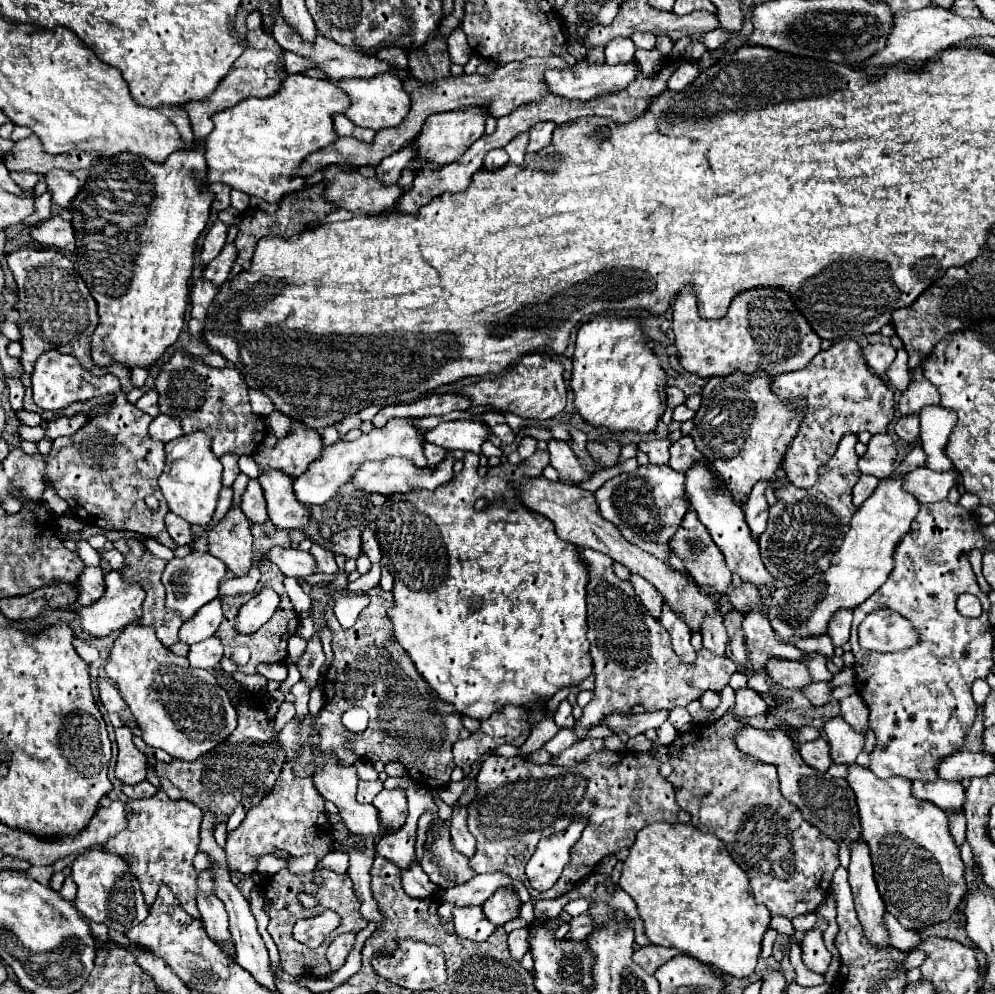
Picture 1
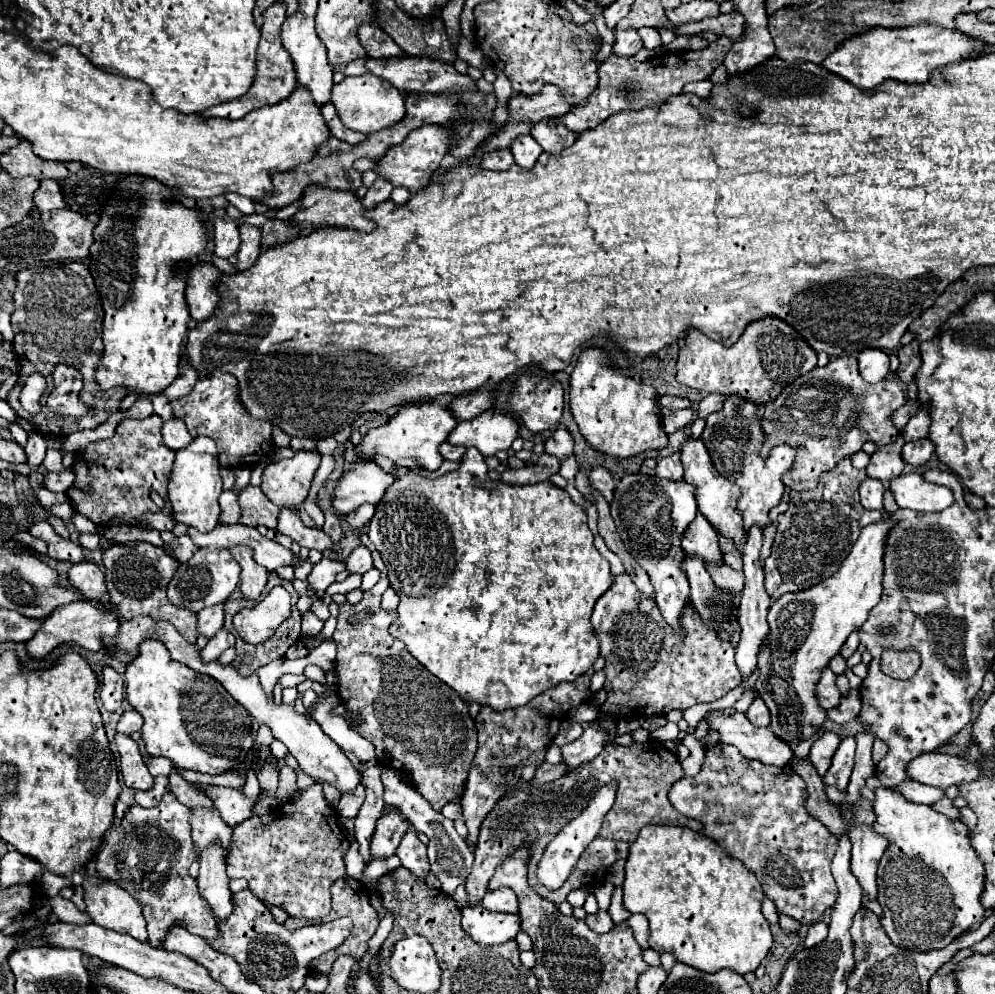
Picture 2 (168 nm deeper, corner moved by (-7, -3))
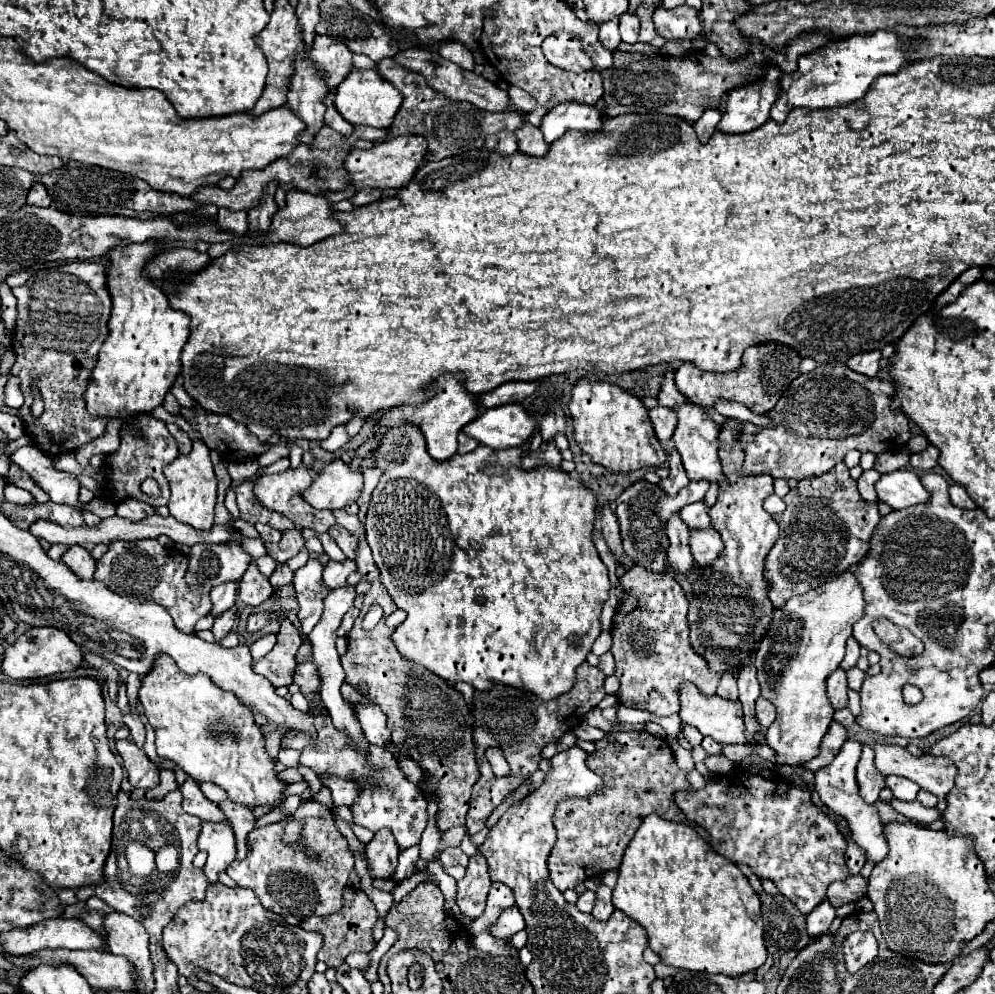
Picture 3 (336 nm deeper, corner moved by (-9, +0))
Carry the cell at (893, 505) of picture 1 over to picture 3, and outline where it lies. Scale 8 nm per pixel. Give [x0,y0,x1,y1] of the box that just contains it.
[756,566,864,766]

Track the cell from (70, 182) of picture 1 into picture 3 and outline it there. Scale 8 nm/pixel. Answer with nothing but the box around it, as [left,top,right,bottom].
[28,182,52,206]

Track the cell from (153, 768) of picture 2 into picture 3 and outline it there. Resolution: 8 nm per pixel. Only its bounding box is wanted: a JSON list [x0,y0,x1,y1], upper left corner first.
[124,708,146,750]

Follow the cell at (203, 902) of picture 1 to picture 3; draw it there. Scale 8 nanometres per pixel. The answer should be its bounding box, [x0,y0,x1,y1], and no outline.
[198,822,236,882]

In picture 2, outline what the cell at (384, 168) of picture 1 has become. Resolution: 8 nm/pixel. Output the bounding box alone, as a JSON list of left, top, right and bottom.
[362,177,394,209]

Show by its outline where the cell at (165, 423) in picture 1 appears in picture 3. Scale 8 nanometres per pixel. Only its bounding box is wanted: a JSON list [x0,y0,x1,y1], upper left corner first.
[168,424,192,454]

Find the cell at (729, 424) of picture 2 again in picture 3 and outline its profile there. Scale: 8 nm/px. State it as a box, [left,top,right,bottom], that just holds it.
[688,418,778,672]

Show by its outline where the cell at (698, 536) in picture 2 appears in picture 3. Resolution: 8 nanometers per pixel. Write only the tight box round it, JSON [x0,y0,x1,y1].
[680,502,712,528]

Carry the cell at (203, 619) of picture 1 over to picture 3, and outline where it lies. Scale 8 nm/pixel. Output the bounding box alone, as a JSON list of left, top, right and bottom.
[210,582,236,618]

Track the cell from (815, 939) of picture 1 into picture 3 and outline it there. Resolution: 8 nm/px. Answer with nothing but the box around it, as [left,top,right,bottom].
[806,900,836,938]

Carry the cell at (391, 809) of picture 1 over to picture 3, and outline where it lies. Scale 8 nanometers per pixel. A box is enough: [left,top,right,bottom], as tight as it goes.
[366,828,400,878]

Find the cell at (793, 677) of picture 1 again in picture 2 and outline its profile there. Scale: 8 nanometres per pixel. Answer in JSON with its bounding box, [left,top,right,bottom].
[816,667,840,709]

